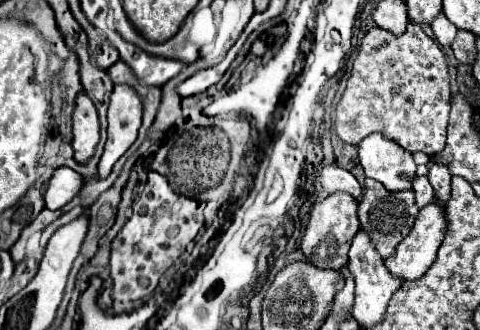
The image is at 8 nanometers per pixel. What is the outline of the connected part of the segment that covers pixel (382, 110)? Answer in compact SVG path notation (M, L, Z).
M410 22L402 36L392 36L390 32L374 26L366 32L360 42L358 56L348 78L346 92L336 106L336 134L348 144L360 144L362 138L374 132L382 132L394 142L398 142L408 152L436 154L446 144L446 122L450 114L450 82L446 56L434 38L426 36L420 24Z

